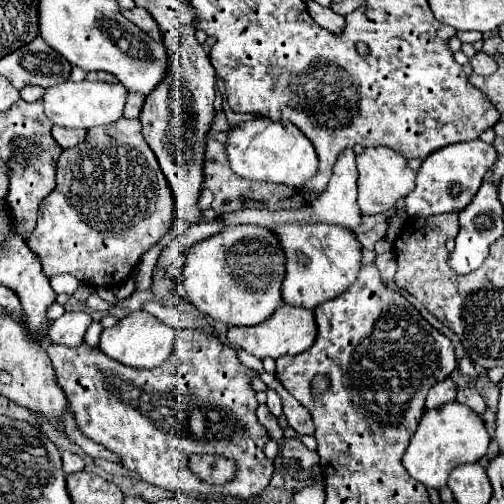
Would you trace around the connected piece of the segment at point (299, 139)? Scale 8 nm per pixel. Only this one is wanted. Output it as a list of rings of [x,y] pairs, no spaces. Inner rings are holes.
[[[261,117],[233,125],[233,129],[227,133],[225,155],[231,169],[245,179],[283,183],[297,189],[317,173],[319,163],[311,141],[293,123],[285,125]]]

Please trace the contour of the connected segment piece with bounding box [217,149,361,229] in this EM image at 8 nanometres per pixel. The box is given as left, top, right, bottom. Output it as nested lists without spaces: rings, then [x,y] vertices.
[[[345,149],[335,167],[333,167],[333,177],[329,181],[329,187],[307,207],[307,209],[293,209],[293,211],[237,211],[233,215],[219,215],[217,221],[223,227],[233,227],[233,225],[261,225],[261,227],[271,227],[275,223],[331,223],[331,225],[341,225],[347,229],[353,229],[361,223],[361,211],[357,205],[357,169],[355,169],[355,151]]]

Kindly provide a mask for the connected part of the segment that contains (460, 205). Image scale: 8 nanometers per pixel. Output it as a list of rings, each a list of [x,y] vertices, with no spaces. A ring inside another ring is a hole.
[[[475,139],[465,143],[453,143],[447,147],[441,147],[433,151],[419,167],[415,191],[411,191],[405,197],[407,213],[409,217],[429,217],[429,215],[441,215],[449,211],[463,211],[473,195],[479,191],[485,173],[491,169],[491,165],[497,159],[497,151],[493,145]]]

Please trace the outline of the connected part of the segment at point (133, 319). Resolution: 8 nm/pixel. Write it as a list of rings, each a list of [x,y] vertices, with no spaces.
[[[135,311],[135,313],[127,315],[125,319],[121,319],[115,327],[103,329],[99,349],[105,355],[109,355],[111,359],[121,361],[123,365],[137,367],[137,369],[155,369],[173,355],[177,337],[179,337],[179,331],[175,331],[173,327],[157,321],[153,315],[149,315],[145,311]]]

